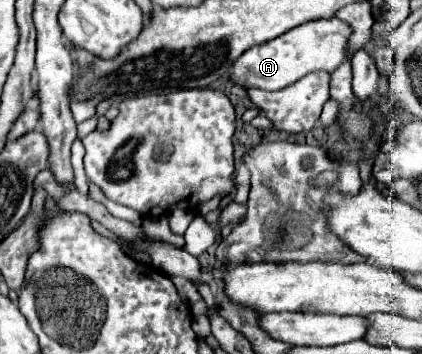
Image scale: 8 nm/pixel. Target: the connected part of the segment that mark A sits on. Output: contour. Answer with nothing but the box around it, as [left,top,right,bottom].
[232,18,350,90]

